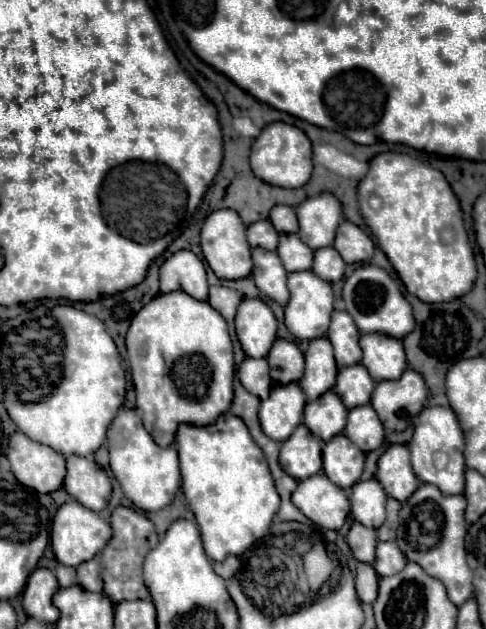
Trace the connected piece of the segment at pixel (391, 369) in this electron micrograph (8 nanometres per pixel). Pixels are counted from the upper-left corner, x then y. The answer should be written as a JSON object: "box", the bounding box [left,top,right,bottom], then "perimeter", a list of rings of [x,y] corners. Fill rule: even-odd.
{"box":[359,334,407,380],"perimeter":[[[361,334],[359,344],[363,348],[363,366],[371,372],[373,380],[399,380],[407,370],[401,340],[391,340],[389,336],[379,334]]]}

